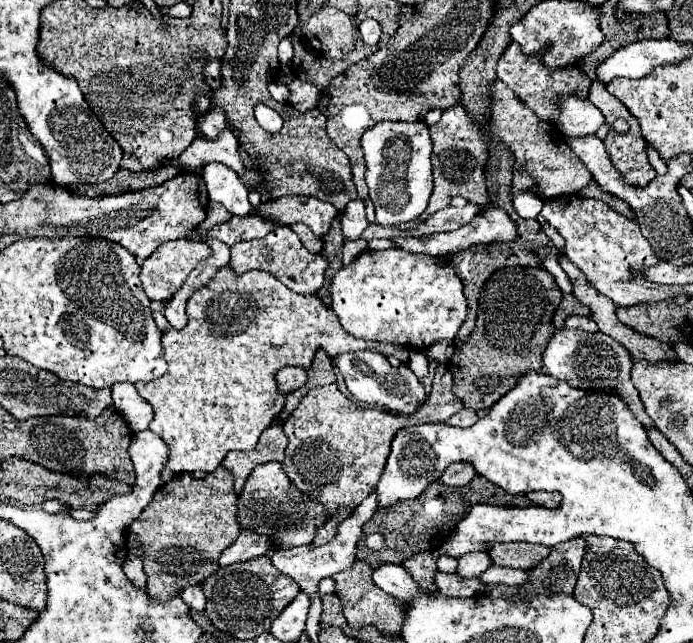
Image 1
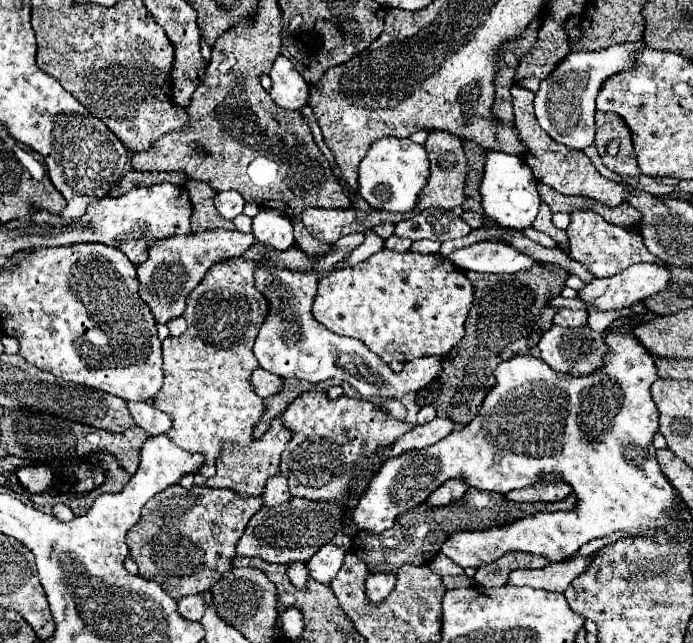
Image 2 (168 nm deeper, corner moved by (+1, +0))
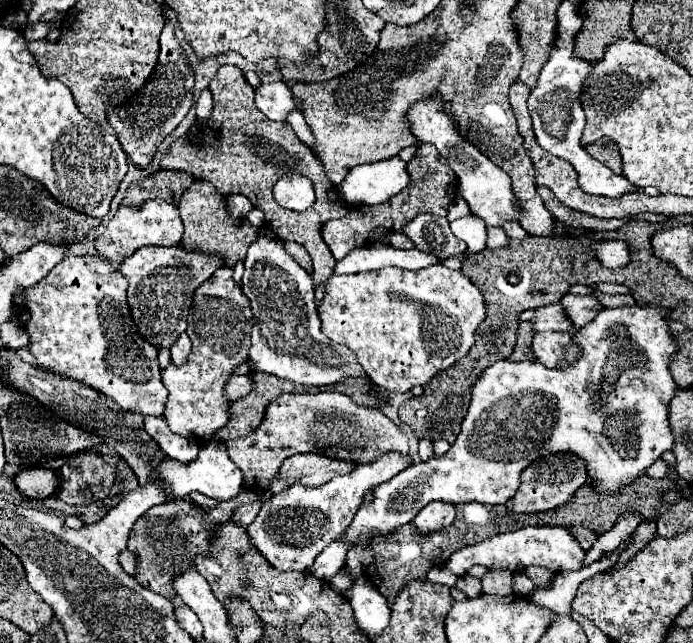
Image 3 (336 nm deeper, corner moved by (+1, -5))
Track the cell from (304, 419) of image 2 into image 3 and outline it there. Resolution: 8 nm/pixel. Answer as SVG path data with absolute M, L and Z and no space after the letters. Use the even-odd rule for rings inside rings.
M318 453L292 455L290 459L286 459L282 463L278 477L274 481L270 481L268 491L280 493L294 481L300 481L306 487L318 487L336 475L350 473L354 467L356 467L354 463L336 461L336 459L324 457L324 455L318 455Z

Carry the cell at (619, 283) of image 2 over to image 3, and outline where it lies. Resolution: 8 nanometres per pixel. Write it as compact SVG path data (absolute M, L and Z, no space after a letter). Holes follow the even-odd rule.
M564 295L562 297L562 307L566 309L566 317L570 317L570 321L576 327L584 327L588 321L592 321L600 309L600 303L596 297L592 295Z

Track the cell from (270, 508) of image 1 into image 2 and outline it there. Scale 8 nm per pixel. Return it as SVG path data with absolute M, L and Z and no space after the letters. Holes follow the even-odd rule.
M282 474L272 476L272 480L266 482L266 488L264 488L264 492L262 492L262 502L264 502L264 506L286 504L286 500L290 500L290 492L288 492L286 478L284 478Z

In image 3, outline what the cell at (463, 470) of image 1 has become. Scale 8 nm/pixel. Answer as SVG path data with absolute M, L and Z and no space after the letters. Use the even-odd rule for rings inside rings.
M428 503L414 517L416 533L434 533L440 529L446 529L448 525L452 525L454 517L456 517L454 505L450 505L450 503Z

